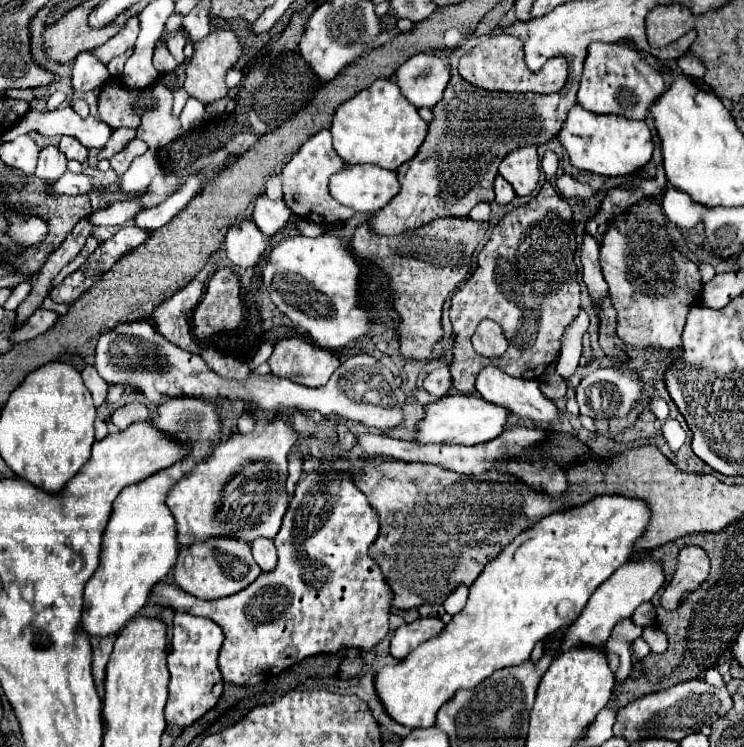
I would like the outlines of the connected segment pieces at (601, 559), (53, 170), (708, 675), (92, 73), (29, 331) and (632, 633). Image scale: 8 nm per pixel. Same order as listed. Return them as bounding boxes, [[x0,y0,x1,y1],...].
[[375,495,651,729],[35,145,67,183],[704,666,727,687],[73,51,109,91],[13,309,59,343],[606,619,643,681]]

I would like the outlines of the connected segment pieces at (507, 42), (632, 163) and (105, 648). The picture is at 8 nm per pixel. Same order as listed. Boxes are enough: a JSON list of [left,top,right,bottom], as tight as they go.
[[459,35,567,93],[555,103,655,177],[91,635,117,683]]

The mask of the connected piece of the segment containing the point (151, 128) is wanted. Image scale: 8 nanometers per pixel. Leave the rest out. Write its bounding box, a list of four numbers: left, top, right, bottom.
[137,83,181,149]

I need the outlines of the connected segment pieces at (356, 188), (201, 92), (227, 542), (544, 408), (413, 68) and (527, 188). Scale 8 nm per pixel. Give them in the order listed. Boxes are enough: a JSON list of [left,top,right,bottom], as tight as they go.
[[329,165,399,213],[183,29,241,103],[173,539,261,599],[475,367,559,423],[395,55,449,107],[499,145,539,195]]

